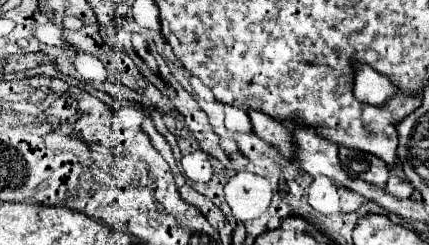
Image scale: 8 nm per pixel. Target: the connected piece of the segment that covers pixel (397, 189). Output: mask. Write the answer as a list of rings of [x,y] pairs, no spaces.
[[[392,174],[388,178],[388,184],[386,184],[386,192],[398,200],[406,200],[410,198],[412,194],[412,186],[406,182],[406,180],[400,180],[396,174]]]

